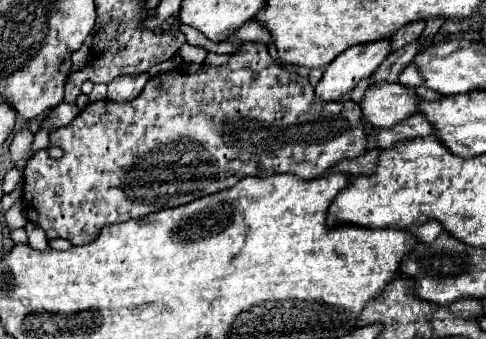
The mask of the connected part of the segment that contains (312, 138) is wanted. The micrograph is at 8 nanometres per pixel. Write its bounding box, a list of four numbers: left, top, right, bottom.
[24,43,366,245]

